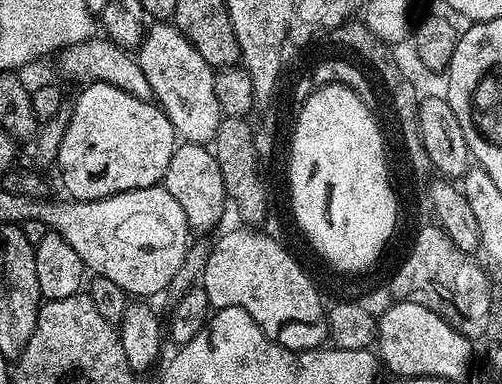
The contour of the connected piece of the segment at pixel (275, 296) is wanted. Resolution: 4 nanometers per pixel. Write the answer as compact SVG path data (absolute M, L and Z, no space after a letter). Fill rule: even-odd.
M236 229L223 233L208 256L200 288L211 307L220 310L229 306L244 308L259 328L284 348L316 350L327 341L328 310L324 301L315 297L314 290L294 262L266 238L239 234Z

